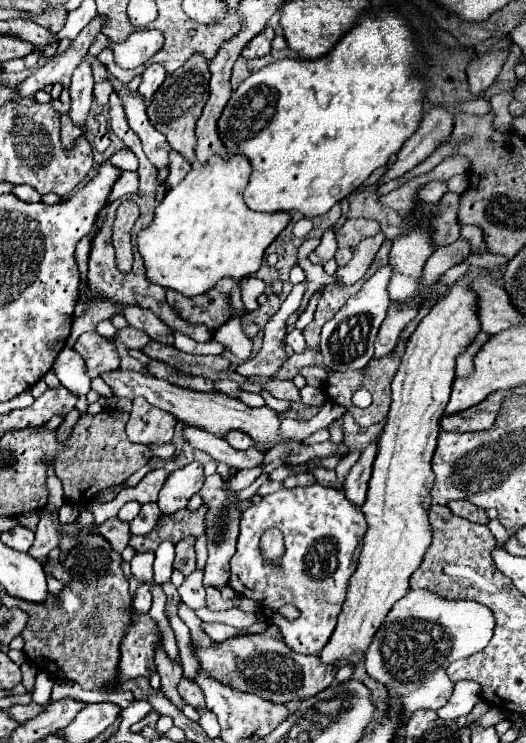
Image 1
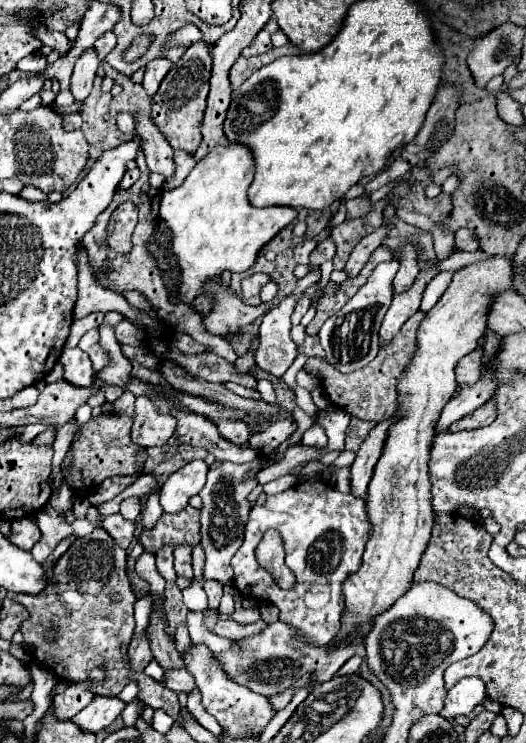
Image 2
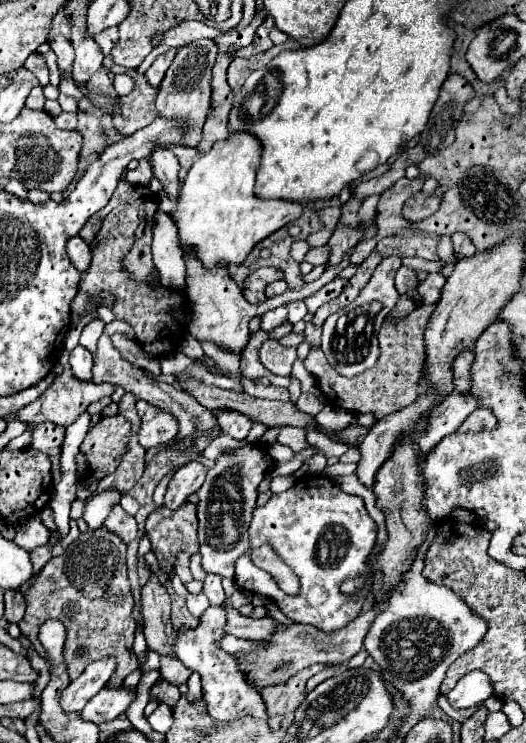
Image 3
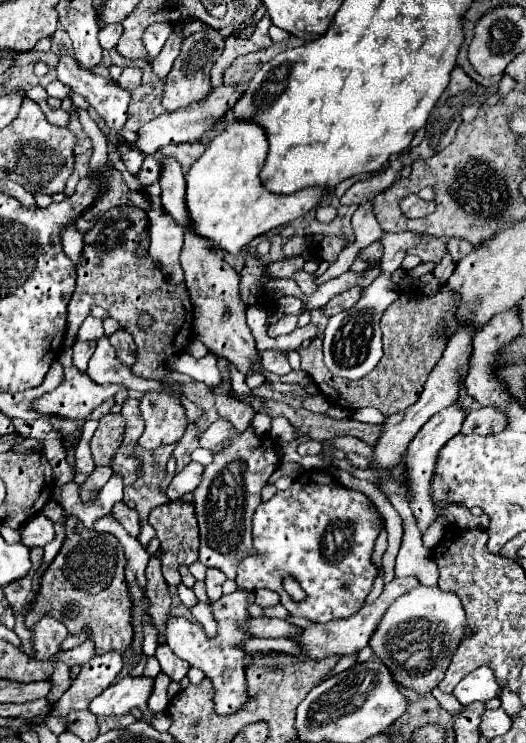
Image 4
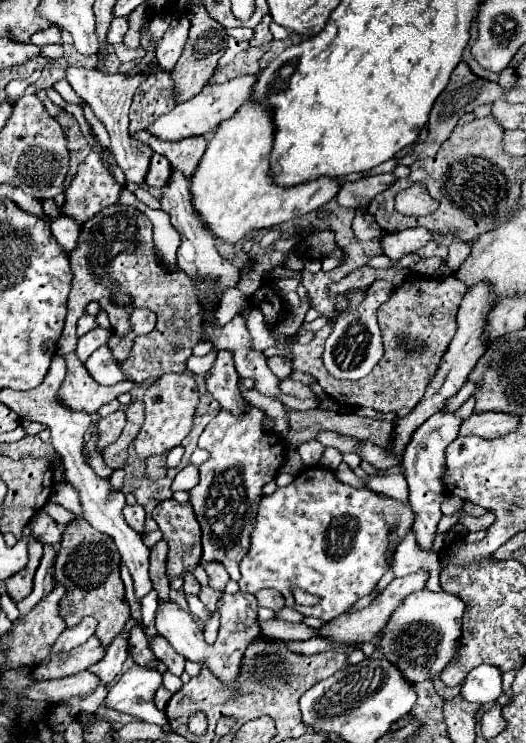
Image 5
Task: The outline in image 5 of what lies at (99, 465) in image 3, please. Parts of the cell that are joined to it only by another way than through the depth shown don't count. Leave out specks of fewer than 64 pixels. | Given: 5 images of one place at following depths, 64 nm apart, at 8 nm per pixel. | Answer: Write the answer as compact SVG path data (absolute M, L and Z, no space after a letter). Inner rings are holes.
M122 410L100 418L98 420L98 452L102 454L112 442L118 440L118 436L122 434L122 428L126 424L126 414Z

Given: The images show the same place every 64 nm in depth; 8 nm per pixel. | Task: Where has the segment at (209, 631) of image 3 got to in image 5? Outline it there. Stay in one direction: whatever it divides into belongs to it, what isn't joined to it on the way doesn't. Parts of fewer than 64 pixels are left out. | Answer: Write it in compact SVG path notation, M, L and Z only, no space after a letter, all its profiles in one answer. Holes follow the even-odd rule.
M236 592L236 594L224 594L222 600L222 624L220 624L220 632L218 632L218 640L210 646L206 644L200 626L192 620L190 612L182 610L178 604L174 602L160 602L158 604L158 612L156 612L156 628L160 632L160 636L164 636L172 648L184 656L190 662L198 662L202 666L206 666L220 682L224 682L226 688L230 690L238 690L238 674L240 674L240 664L242 664L242 656L246 646L260 636L260 628L258 628L258 618L256 618L256 596L254 594L244 594L244 592Z

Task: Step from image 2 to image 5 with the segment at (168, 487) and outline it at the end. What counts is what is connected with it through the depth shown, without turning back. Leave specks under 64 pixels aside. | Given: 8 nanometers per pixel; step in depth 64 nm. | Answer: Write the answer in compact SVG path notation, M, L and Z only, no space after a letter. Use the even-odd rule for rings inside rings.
M188 464L176 474L176 478L172 482L172 492L192 490L196 484L198 484L198 466L196 464Z

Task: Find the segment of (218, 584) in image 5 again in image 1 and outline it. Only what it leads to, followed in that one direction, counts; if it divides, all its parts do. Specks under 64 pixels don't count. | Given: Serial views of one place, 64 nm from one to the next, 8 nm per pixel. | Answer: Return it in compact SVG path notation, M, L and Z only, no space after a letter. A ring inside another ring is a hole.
M206 588L206 592L208 592L206 606L208 606L210 610L230 610L230 608L236 608L232 600L222 600L220 590L216 590L216 588Z

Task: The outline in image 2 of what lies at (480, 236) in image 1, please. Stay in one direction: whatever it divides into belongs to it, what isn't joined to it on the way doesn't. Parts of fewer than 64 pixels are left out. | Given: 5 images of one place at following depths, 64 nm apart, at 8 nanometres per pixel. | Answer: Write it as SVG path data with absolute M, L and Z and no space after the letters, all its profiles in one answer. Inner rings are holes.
M462 228L456 232L456 246L460 250L466 250L466 252L474 252L478 250L478 240L476 240L476 234L472 234L468 228Z

